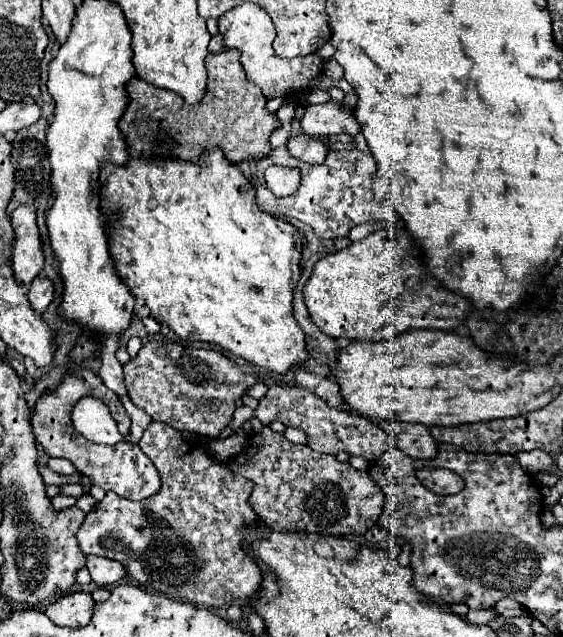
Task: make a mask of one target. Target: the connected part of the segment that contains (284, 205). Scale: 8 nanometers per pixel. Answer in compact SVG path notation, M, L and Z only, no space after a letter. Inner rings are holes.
M285 101L279 111L275 113L281 126L271 133L271 153L263 159L257 161L257 205L273 215L273 217L285 217L285 219L299 219L307 225L311 225L311 229L315 231L315 235L319 239L337 239L337 237L347 237L349 229L365 223L365 221L387 221L393 213L391 207L381 207L375 197L373 197L373 181L371 175L375 173L375 159L371 157L371 153L359 151L359 149L351 149L351 151L329 151L325 163L321 165L309 165L309 163L301 163L297 159L293 159L287 153L287 142L291 134L291 121L295 117L295 103L293 101ZM271 165L285 165L285 167L299 167L301 169L301 185L297 189L297 193L293 193L291 197L275 197L271 193L271 189L265 183L263 171Z

